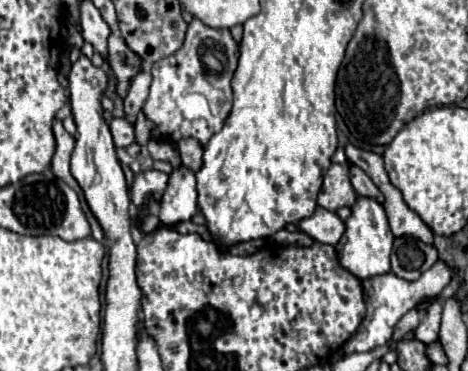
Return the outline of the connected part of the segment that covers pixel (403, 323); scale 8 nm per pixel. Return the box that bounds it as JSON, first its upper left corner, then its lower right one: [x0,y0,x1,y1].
[392,310,420,342]

